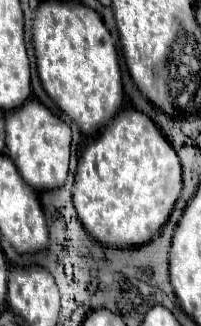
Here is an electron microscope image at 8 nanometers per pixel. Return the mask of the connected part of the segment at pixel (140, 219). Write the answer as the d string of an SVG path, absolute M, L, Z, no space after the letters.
M130 108L120 112L82 152L74 184L74 208L88 234L114 248L142 246L166 224L182 190L182 168L154 122Z

